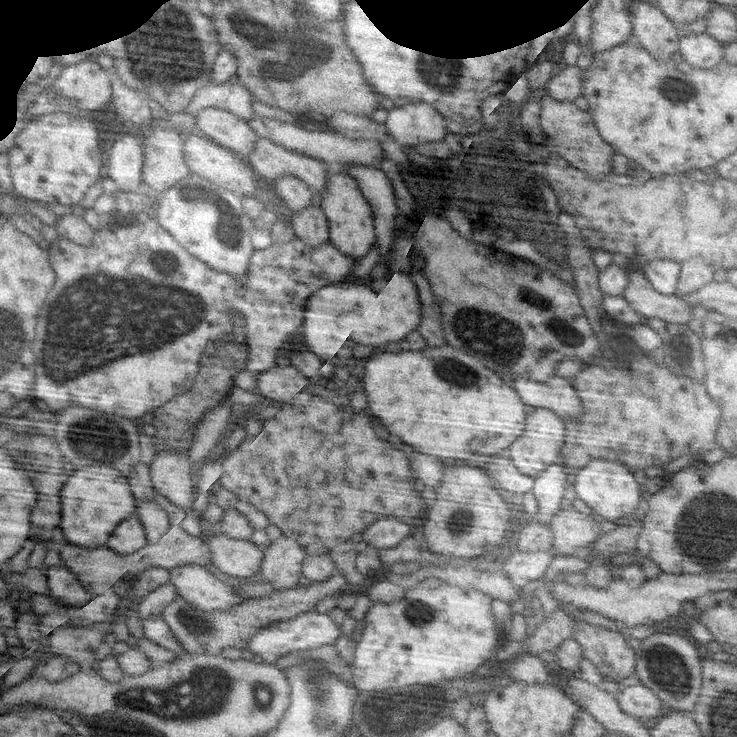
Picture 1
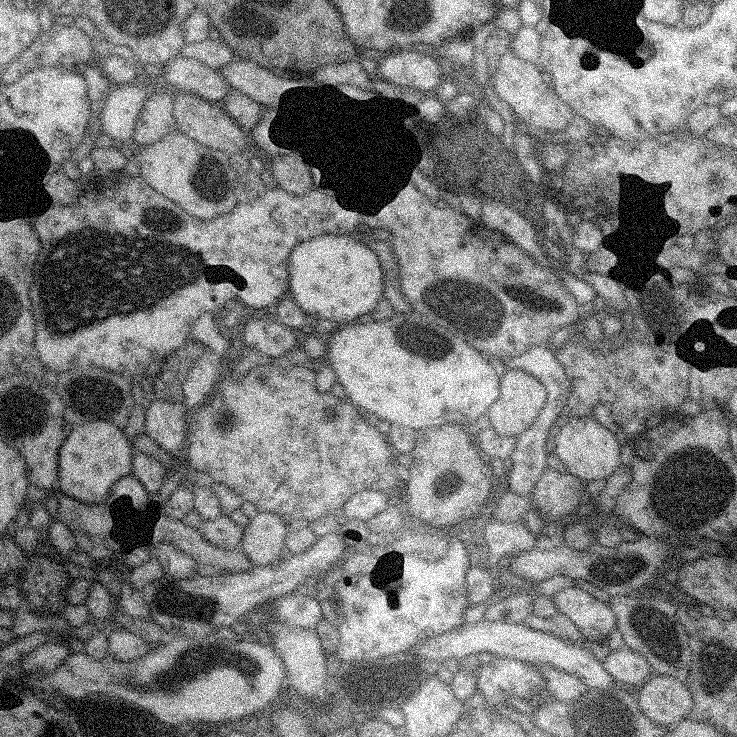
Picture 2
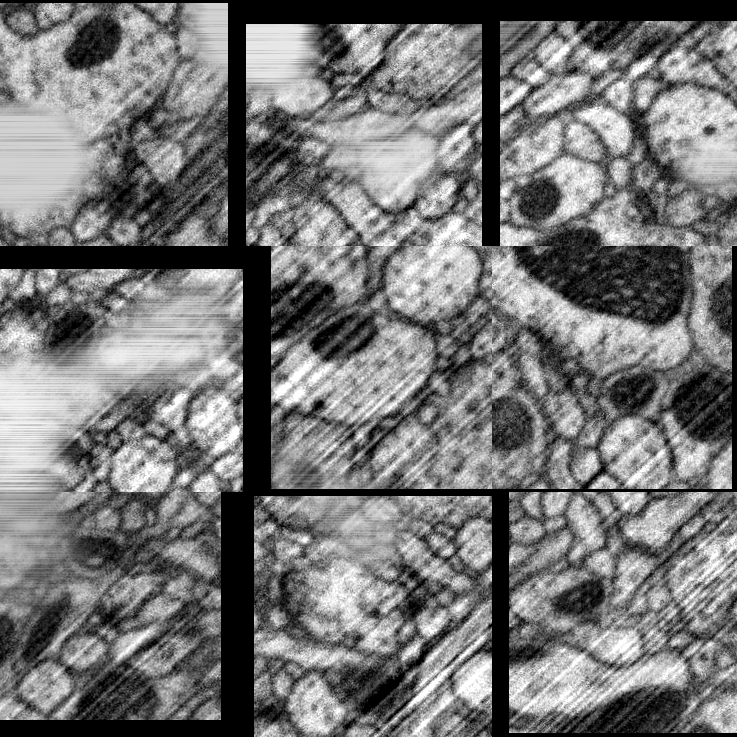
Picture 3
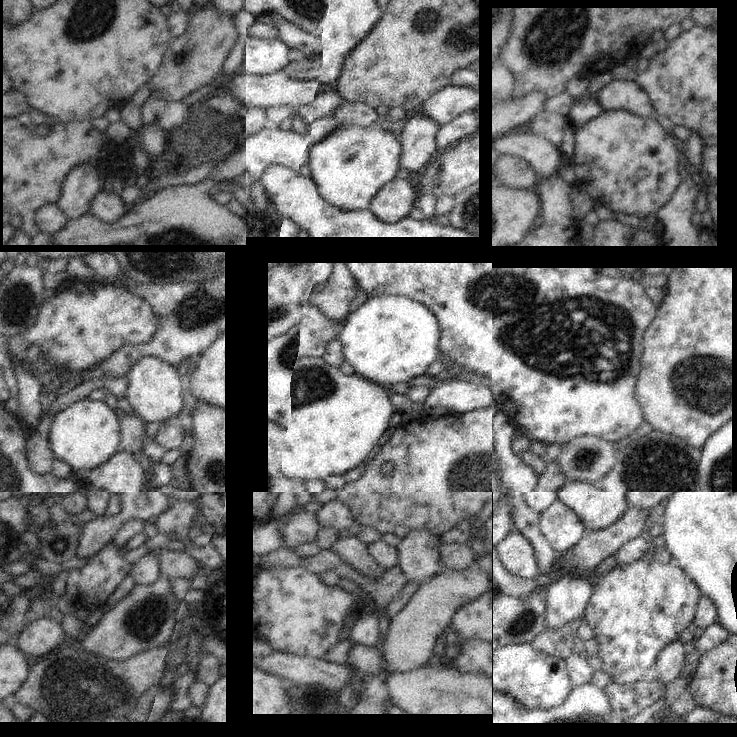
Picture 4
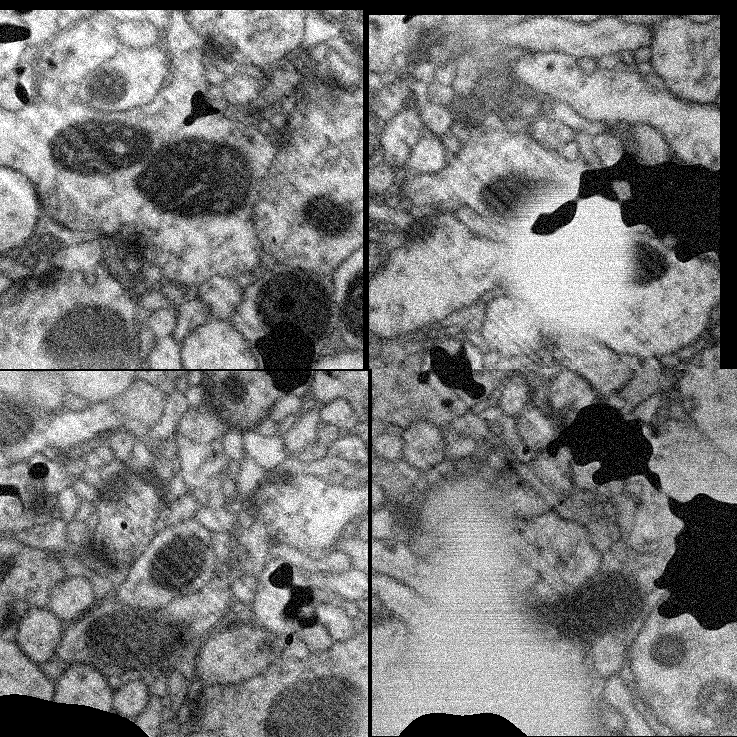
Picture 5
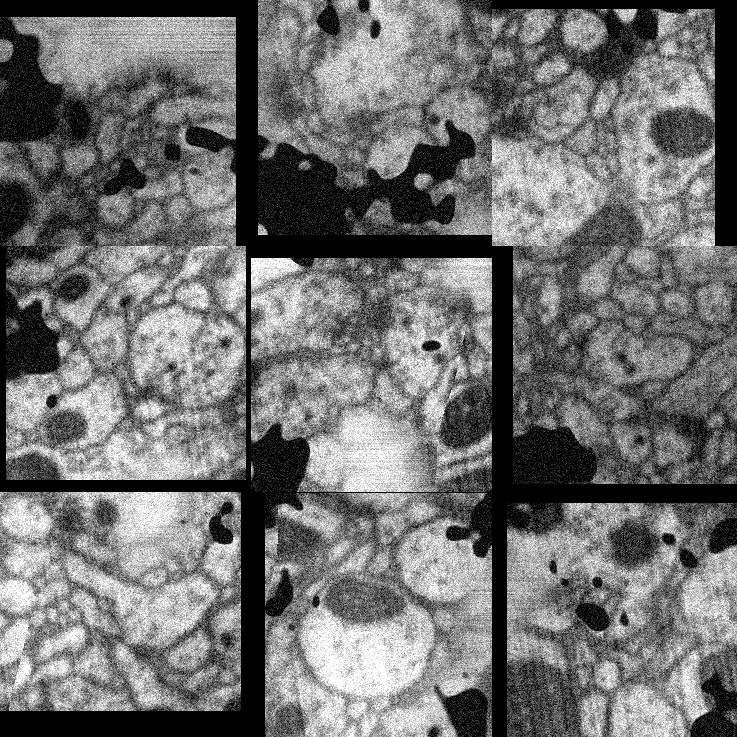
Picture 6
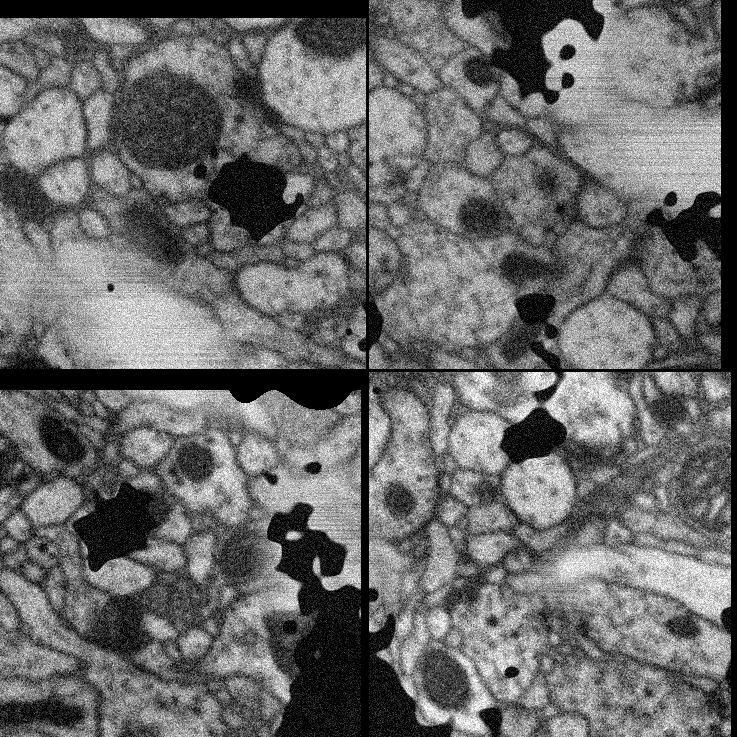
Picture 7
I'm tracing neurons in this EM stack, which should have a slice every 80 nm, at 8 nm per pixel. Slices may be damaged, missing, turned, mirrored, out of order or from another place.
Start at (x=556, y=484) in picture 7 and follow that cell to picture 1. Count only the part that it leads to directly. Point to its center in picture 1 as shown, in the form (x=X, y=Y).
(x=608, y=487)

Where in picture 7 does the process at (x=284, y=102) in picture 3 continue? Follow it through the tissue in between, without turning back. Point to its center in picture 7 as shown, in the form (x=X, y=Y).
(x=54, y=502)

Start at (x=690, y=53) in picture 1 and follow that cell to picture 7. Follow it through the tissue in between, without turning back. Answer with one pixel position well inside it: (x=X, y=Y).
(x=256, y=454)

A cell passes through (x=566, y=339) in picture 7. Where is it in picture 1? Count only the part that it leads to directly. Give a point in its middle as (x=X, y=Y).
(x=346, y=324)

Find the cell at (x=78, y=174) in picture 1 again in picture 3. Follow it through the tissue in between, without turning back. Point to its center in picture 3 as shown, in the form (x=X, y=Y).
(x=695, y=134)

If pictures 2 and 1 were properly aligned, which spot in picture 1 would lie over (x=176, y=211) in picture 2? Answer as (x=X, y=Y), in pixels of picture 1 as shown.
(x=189, y=256)

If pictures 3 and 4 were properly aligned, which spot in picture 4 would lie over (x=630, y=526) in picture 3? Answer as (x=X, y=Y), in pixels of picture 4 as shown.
(x=562, y=557)

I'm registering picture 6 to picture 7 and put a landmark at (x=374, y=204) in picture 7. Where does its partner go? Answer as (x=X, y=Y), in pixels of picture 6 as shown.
(x=180, y=420)

